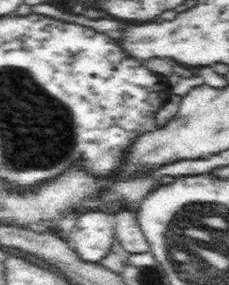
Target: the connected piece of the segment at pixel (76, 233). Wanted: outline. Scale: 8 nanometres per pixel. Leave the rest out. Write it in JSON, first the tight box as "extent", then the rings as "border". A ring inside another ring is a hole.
{"extent":[68,211,114,264],"border":[[[99,211],[80,213],[70,231],[68,244],[80,255],[81,260],[97,264],[109,253],[114,243],[114,216]]]}

